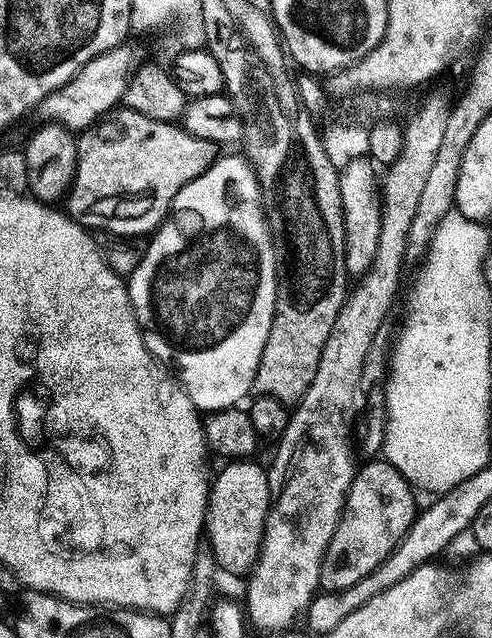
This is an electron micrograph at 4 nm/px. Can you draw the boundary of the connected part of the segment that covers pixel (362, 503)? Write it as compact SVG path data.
M369 459L366 465L356 470L349 494L345 497L345 508L341 510L341 518L335 527L335 535L327 543L327 551L321 564L320 588L325 591L340 591L359 583L365 576L370 576L383 562L392 555L393 550L407 536L413 525L414 518L419 513L415 490L408 481L395 471L395 467L384 459Z

